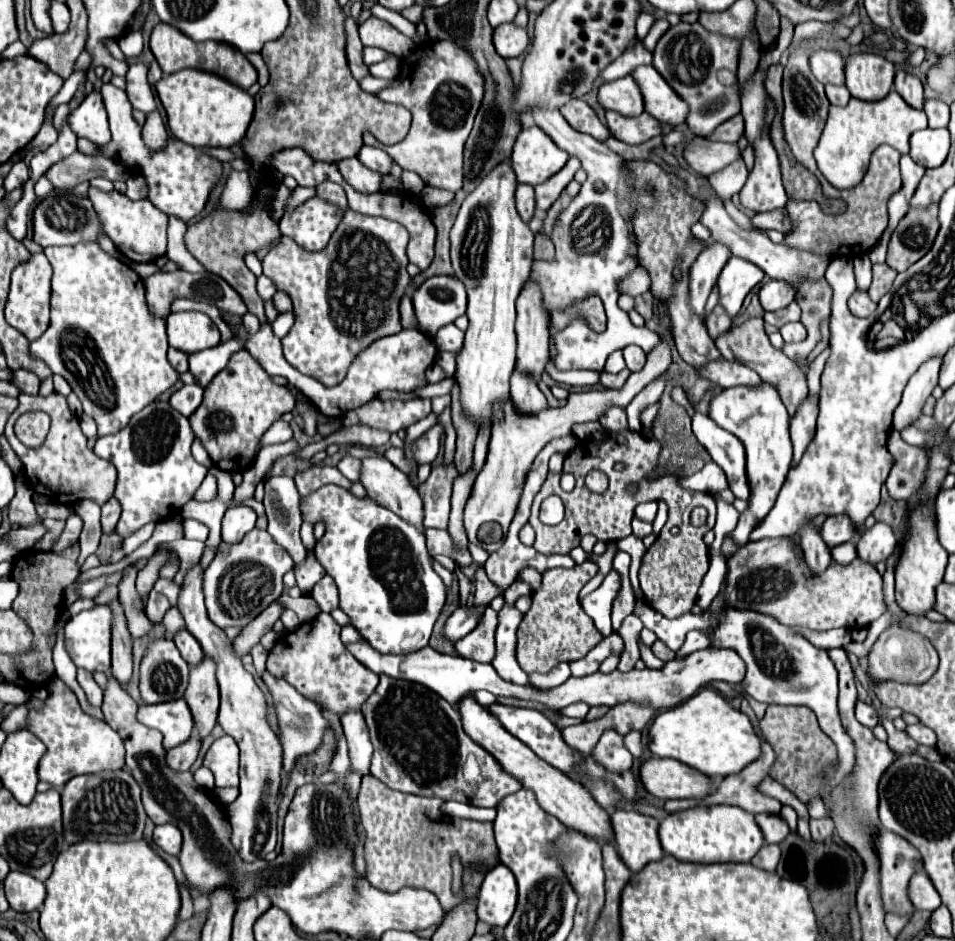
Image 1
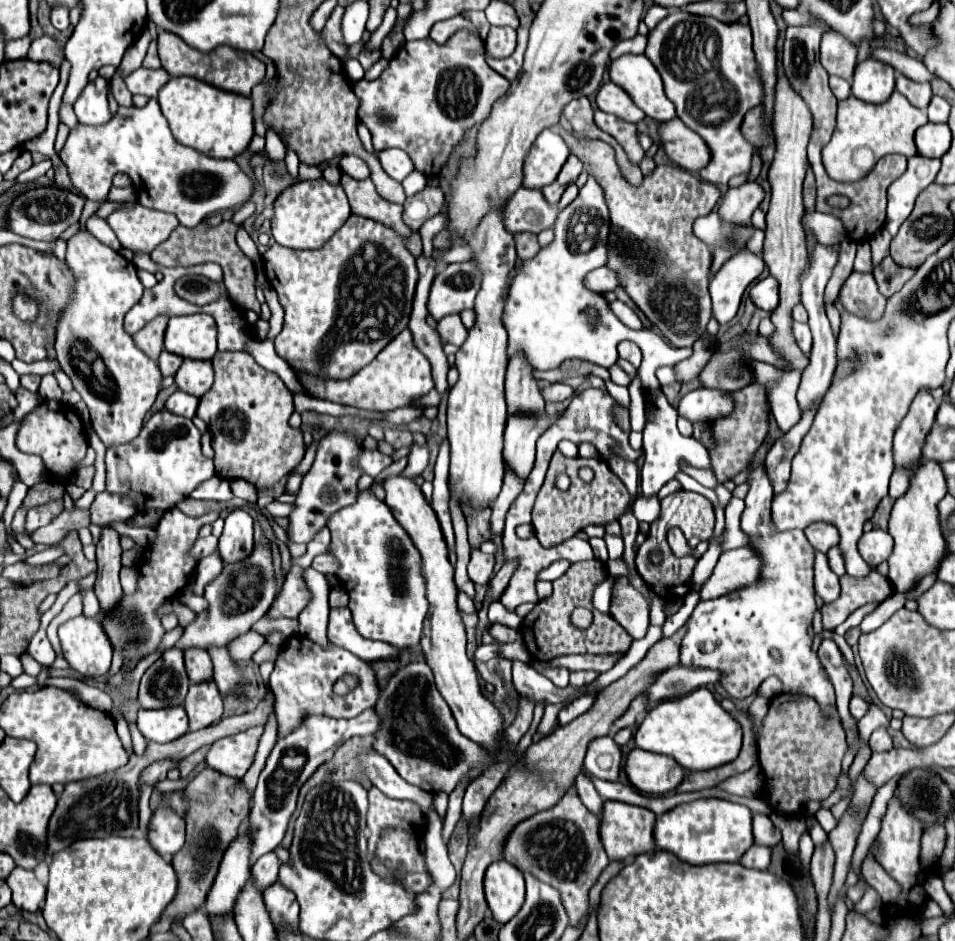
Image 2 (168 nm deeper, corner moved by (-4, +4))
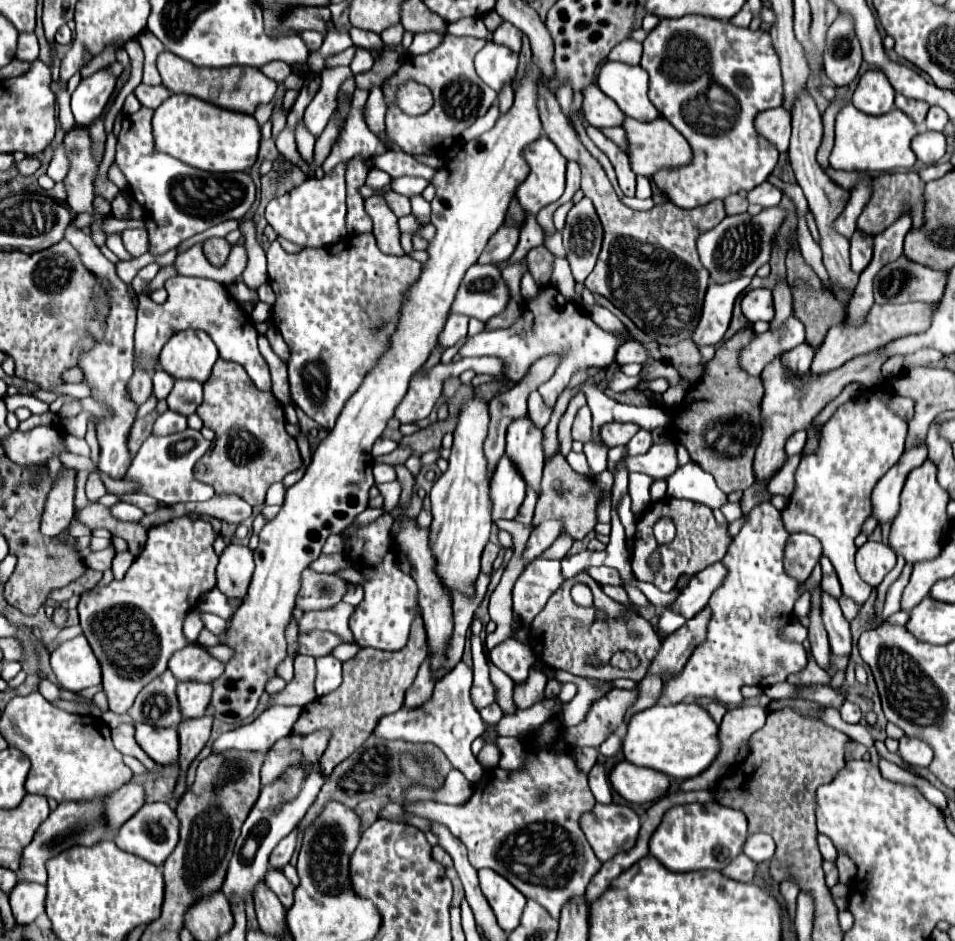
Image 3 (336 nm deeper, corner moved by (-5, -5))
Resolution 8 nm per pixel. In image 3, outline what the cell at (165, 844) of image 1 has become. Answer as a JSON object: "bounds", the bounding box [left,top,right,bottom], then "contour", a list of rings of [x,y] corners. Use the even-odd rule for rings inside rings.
{"bounds":[115,802,181,866],"contour":[[[165,802],[145,804],[141,808],[141,812],[137,812],[137,816],[133,816],[133,820],[127,820],[119,828],[119,834],[115,836],[115,844],[125,852],[131,852],[155,866],[161,866],[169,858],[169,852],[173,852],[179,842],[179,828],[181,828],[179,818],[169,808],[169,804],[165,804]]]}

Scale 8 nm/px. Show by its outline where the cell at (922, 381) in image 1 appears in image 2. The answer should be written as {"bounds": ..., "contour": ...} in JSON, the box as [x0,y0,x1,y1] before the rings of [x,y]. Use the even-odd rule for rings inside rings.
{"bounds":[892,389,938,469],"contour":[[[922,389],[914,397],[908,415],[902,419],[900,427],[896,429],[894,447],[892,447],[894,469],[912,467],[914,463],[920,461],[924,439],[936,421],[936,411],[938,411],[938,403],[934,403],[932,395],[926,389]]]}

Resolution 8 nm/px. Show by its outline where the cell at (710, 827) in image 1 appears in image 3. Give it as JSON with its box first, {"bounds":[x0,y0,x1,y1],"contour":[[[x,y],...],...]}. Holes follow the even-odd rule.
{"bounds":[649,802,747,872],"contour":[[[707,802],[707,804],[683,804],[673,806],[655,834],[649,840],[649,852],[671,872],[693,872],[693,870],[723,870],[725,864],[731,864],[745,846],[747,840],[747,818],[733,808],[721,806],[719,802]]]}

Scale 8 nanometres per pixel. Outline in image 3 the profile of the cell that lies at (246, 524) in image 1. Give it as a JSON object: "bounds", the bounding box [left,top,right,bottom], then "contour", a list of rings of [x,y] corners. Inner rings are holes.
{"bounds":[217,544,253,598],"contour":[[[229,544],[217,566],[217,588],[231,598],[243,598],[247,594],[253,576],[253,550],[241,544]]]}

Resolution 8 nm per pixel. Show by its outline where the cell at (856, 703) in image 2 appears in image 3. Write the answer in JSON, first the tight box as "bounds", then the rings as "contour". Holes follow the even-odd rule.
{"bounds":[841,702,863,724],"contour":[[[845,702],[845,704],[841,706],[841,718],[843,718],[845,722],[849,722],[849,724],[859,724],[861,718],[863,718],[863,714],[861,714],[861,710],[859,710],[857,704]]]}

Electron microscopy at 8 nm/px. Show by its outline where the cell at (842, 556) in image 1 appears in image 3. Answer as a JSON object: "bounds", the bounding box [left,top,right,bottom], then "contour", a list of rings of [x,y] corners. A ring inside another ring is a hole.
{"bounds":[821,558,841,598],"contour":[[[821,558],[821,568],[823,568],[823,580],[821,580],[821,588],[825,588],[825,592],[829,592],[831,596],[839,598],[841,596],[841,584],[839,584],[839,578],[835,574],[835,568],[831,564],[829,558]]]}

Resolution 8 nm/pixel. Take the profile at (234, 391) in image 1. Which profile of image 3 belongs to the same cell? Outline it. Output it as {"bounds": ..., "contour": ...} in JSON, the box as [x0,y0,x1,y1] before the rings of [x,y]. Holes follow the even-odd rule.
{"bounds":[195,360,303,506],"contour":[[[225,360],[215,362],[209,380],[203,384],[203,404],[197,408],[197,414],[203,420],[203,426],[215,432],[215,440],[209,452],[201,458],[201,464],[197,464],[195,474],[197,474],[197,480],[211,484],[217,494],[223,494],[223,492],[237,494],[251,506],[261,506],[265,502],[265,494],[269,486],[283,480],[289,472],[297,470],[303,464],[297,440],[291,438],[285,430],[285,412],[281,402],[273,396],[273,392],[255,388],[253,380],[249,380],[241,364],[233,364]]]}

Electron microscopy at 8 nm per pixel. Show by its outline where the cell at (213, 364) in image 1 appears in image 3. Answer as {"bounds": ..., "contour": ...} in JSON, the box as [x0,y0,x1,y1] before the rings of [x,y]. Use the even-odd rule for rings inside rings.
{"bounds":[167,378,203,416],"contour":[[[193,378],[175,380],[175,386],[173,386],[171,394],[167,396],[169,410],[181,412],[185,416],[195,414],[195,410],[201,406],[201,402],[203,402],[203,384]]]}

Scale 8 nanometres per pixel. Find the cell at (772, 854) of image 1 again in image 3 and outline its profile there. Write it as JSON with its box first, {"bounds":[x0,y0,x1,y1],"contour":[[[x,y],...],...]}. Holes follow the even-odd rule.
{"bounds":[721,854,757,882],"contour":[[[745,854],[737,856],[737,860],[733,860],[733,864],[725,866],[721,870],[725,876],[733,878],[733,880],[739,880],[739,882],[751,882],[755,878],[755,872],[757,872],[757,862],[749,860]]]}

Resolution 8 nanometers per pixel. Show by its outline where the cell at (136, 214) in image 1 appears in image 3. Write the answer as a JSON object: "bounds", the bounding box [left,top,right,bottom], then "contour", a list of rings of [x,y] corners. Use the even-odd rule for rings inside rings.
{"bounds":[121,228,149,256],"contour":[[[133,228],[133,230],[125,230],[121,232],[123,244],[127,248],[127,252],[131,252],[133,256],[141,256],[145,252],[149,252],[149,234],[145,228]]]}

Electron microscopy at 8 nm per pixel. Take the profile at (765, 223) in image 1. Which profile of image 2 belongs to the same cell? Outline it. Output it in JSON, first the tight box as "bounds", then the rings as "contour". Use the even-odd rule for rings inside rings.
{"bounds":[802,213,846,245],"contour":[[[806,213],[802,217],[802,223],[812,229],[812,233],[816,235],[818,243],[832,243],[832,245],[838,245],[840,241],[846,239],[844,235],[844,225],[840,223],[840,219],[836,219],[834,215],[828,215],[828,213]]]}

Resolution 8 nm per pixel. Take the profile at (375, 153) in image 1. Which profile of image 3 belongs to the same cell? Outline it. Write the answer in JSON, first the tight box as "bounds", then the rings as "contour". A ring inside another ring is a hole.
{"bounds":[391,176,429,196],"contour":[[[399,176],[391,180],[391,188],[403,196],[415,196],[425,190],[429,182],[423,178],[413,178],[413,176]]]}

